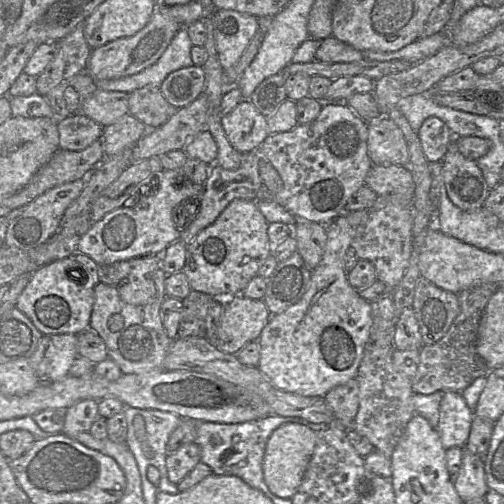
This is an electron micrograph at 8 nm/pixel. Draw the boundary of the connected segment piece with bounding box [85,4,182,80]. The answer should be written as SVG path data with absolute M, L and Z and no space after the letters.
M156 4L150 20L136 34L92 49L85 71L96 80L118 79L137 74L154 64L162 56L181 27L175 20L162 15Z

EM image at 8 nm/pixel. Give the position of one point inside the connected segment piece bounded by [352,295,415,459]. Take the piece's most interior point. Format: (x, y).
(385, 394)

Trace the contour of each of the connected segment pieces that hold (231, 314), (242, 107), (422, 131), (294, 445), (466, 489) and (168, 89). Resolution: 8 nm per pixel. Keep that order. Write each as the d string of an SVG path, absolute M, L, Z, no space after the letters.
M235 295L225 299L216 347L237 354L247 343L257 341L271 314L262 299Z
M242 99L231 112L223 115L221 124L231 145L243 154L258 150L269 135L267 118L256 109L249 99Z
M436 116L428 117L417 133L429 162L441 162L455 137L447 124Z
M285 423L269 436L262 463L264 482L268 489L280 498L291 499L296 493L316 443L316 432L298 423Z
M466 447L463 450L460 470L454 476L454 486L463 502L485 498L489 491L484 459Z
M192 65L170 73L163 81L160 89L165 99L175 109L180 109L202 95L204 87L203 67Z

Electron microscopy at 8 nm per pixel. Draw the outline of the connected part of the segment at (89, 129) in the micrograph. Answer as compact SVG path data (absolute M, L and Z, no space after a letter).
M83 114L58 119L59 147L63 150L81 151L102 135L103 127Z

